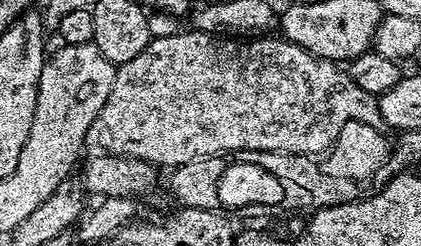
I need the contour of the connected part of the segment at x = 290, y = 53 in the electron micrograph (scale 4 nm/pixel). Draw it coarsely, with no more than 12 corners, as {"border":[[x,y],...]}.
{"border":[[178,30],[88,143],[165,170],[320,157],[377,97],[284,38]]}

